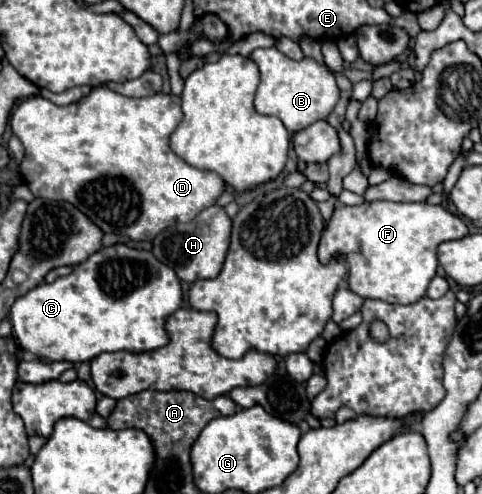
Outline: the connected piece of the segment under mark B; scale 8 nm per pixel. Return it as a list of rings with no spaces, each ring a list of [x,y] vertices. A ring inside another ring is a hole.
[[[276,47],[270,49],[256,49],[250,57],[260,67],[260,87],[256,91],[256,111],[262,115],[278,117],[290,133],[302,131],[308,125],[326,119],[340,99],[340,87],[336,83],[336,73],[318,63],[312,57],[304,57],[294,61],[280,53]]]

